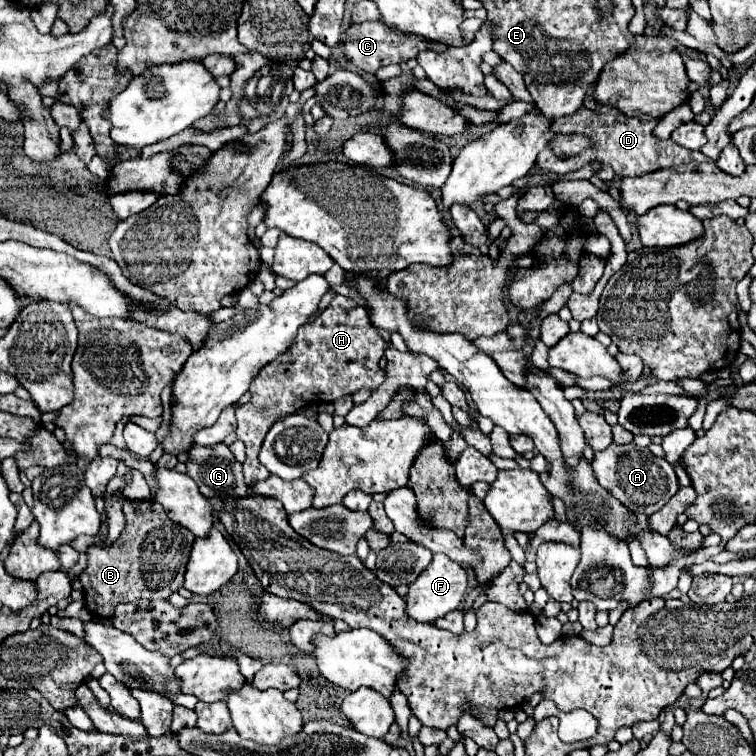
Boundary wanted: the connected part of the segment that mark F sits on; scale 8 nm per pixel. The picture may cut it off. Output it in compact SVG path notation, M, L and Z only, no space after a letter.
M435 555L429 567L409 585L409 591L405 595L405 613L415 621L435 623L439 617L461 607L465 589L467 589L467 573L445 555Z

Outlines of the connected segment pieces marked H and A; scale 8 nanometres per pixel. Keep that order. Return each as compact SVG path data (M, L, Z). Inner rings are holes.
M335 295L333 301L329 303L329 307L313 321L313 323L305 323L299 331L295 341L291 343L291 347L279 355L275 361L267 363L259 375L251 381L251 401L237 407L237 439L245 443L245 451L247 451L247 459L243 463L243 477L247 487L253 487L257 481L267 479L271 473L259 463L257 455L261 449L261 443L269 431L269 427L285 415L291 415L295 411L301 411L301 407L307 405L319 405L319 403L331 403L343 395L355 393L361 387L371 387L377 389L383 381L385 381L385 371L379 367L379 359L385 355L387 349L387 341L379 335L379 331L371 325L369 315L365 311L365 307L357 305L353 299L343 297L343 295Z
M635 443L629 445L611 445L601 453L595 453L593 459L593 471L603 489L607 489L615 499L619 499L629 511L643 511L645 515L653 515L659 511L677 491L677 475L673 467L655 455L637 455L635 453Z

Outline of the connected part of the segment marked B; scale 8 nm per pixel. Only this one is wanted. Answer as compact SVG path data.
M123 501L123 513L125 513L125 529L121 531L119 539L115 541L113 547L101 549L101 547L89 547L87 553L87 567L81 573L79 581L83 583L85 589L85 605L95 617L111 617L115 607L119 603L135 601L135 599L169 599L171 593L179 591L183 587L183 575L185 575L185 563L189 559L189 549L195 539L191 531L185 527L173 523L163 507L155 501Z

